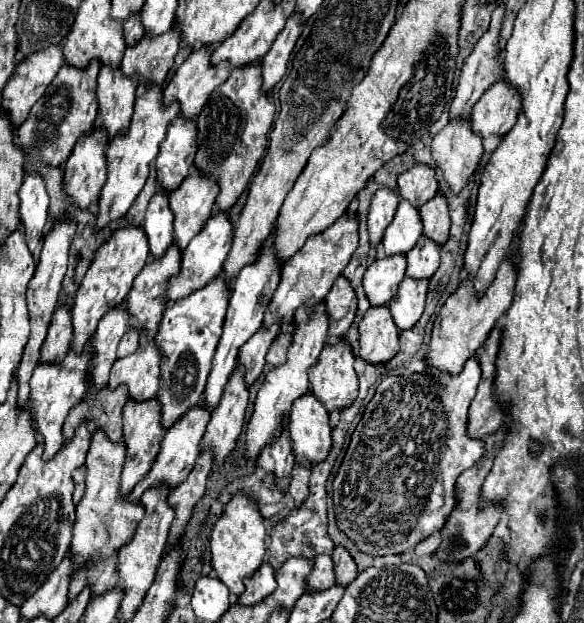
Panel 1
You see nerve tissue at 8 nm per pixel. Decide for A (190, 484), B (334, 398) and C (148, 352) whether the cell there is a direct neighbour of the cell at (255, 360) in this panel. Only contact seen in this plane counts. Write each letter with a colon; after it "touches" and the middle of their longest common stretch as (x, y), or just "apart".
A: apart
B: apart
C: apart

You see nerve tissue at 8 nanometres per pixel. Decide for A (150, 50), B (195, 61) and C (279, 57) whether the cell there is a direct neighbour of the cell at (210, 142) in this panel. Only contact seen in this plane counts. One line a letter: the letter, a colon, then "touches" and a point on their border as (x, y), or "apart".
A: apart
B: touches (214, 90)
C: touches (262, 79)

